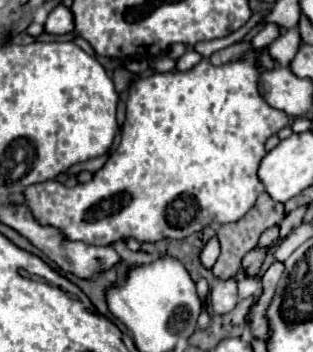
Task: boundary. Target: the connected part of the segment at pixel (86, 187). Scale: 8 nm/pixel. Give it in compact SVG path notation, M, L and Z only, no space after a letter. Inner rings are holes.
M246 52L242 60L232 60L224 66L212 66L206 58L202 58L194 68L190 68L186 72L164 72L164 74L154 74L154 76L136 80L130 86L130 96L128 96L128 102L126 102L126 120L124 120L124 126L122 126L122 140L120 140L118 148L114 150L114 154L110 156L110 160L94 174L94 178L90 182L76 184L74 188L68 188L68 186L64 186L62 182L56 182L56 180L28 186L24 190L24 198L26 198L26 206L30 208L34 220L38 220L38 224L58 228L72 242L86 242L86 244L98 244L98 246L112 246L114 242L124 242L126 238L136 238L138 242L160 242L160 240L166 240L166 238L184 240L184 238L192 236L194 232L204 230L212 222L226 224L226 222L240 220L254 206L258 194L264 190L262 182L256 176L258 164L260 164L262 156L266 154L264 142L288 124L288 116L280 110L270 108L258 92L260 70L266 70L266 68L272 68L272 66L274 64L272 64L268 52L260 54L260 66L256 66L254 54Z

